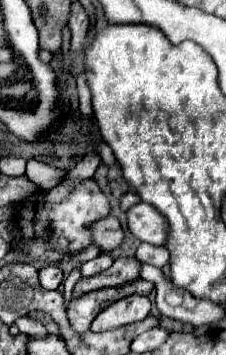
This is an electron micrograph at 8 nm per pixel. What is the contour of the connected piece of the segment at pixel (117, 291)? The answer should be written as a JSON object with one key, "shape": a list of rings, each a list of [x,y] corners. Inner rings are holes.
{"shape":[[[134,279],[130,283],[124,283],[120,287],[108,287],[108,289],[102,289],[102,291],[92,291],[88,295],[82,295],[78,299],[72,299],[70,307],[68,307],[68,319],[70,319],[70,325],[76,333],[86,333],[90,331],[90,325],[92,325],[92,319],[102,311],[106,309],[110,303],[118,301],[118,299],[124,299],[132,293],[142,293],[142,295],[148,295],[152,291],[152,283],[150,281],[144,281],[144,279]]]}

